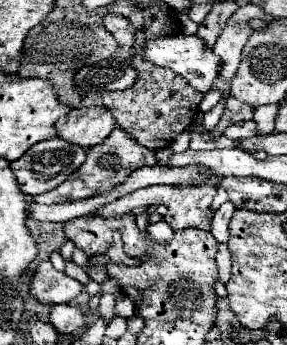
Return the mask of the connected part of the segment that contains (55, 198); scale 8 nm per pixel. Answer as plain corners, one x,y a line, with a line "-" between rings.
116,126
112,130
112,134
102,144
96,144
88,150
86,162
66,182
62,182
62,186
58,186
46,194
34,196
34,202
38,202
38,204
60,204
62,200
82,200
86,196
86,192
100,192
100,184
124,182
130,172
138,170
140,166
154,166
154,164
156,164
154,152
138,146
138,142
134,142
124,130
120,130

